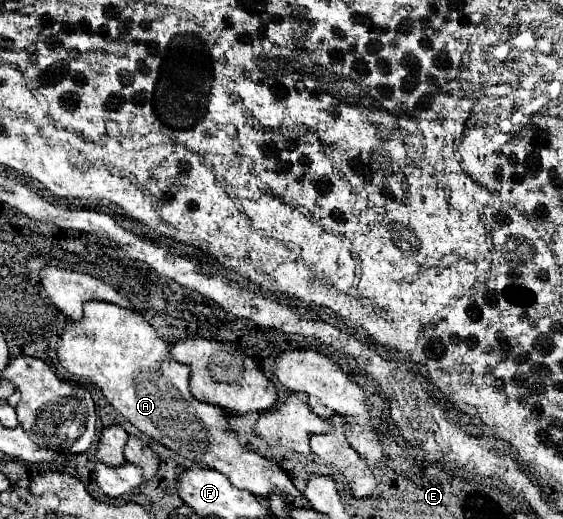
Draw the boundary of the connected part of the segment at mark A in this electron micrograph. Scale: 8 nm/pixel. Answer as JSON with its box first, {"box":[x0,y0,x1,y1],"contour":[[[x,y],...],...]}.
{"box":[56,301,302,499],"contour":[[[104,301],[84,303],[84,319],[82,321],[66,321],[64,331],[62,331],[58,345],[56,345],[56,353],[58,353],[60,365],[70,375],[74,375],[78,379],[94,381],[102,389],[102,393],[110,401],[110,405],[114,409],[118,409],[134,427],[138,427],[150,439],[160,441],[174,453],[182,455],[194,463],[200,463],[202,467],[210,467],[210,469],[224,473],[238,489],[246,489],[246,491],[260,495],[260,497],[266,497],[272,491],[286,493],[290,499],[302,497],[302,493],[294,487],[292,479],[274,461],[254,455],[254,453],[240,447],[236,433],[226,431],[226,411],[222,407],[202,403],[192,397],[192,393],[188,389],[188,379],[190,379],[188,367],[176,363],[170,357],[168,343],[158,337],[154,327],[148,323],[148,319],[140,311],[128,311],[128,309],[116,307],[114,303],[104,303]]]}

